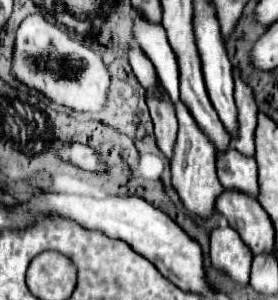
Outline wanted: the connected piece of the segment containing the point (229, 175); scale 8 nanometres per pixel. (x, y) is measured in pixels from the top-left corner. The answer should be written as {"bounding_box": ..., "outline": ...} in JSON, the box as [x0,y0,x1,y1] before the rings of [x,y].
{"bounding_box":[216,145,258,197],"outline":[[[230,145],[230,151],[216,159],[218,179],[224,189],[238,189],[250,197],[258,195],[258,171],[254,157],[246,157]]]}

